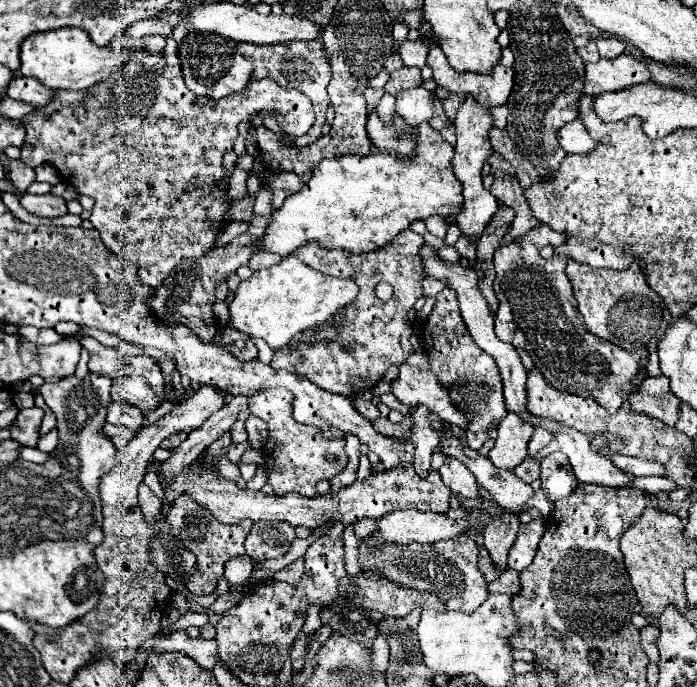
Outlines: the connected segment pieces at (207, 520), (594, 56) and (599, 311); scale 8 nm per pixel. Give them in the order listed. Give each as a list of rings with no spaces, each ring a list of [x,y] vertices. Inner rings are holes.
[[[182,494],[174,500],[174,504],[170,506],[170,512],[168,512],[166,518],[172,524],[172,530],[176,532],[176,536],[182,540],[182,544],[186,548],[190,548],[190,552],[194,552],[196,560],[198,560],[198,564],[196,564],[198,570],[196,570],[196,574],[192,574],[186,580],[186,588],[194,596],[212,594],[218,580],[224,574],[224,564],[230,558],[246,554],[244,552],[244,540],[250,534],[253,521],[245,519],[240,524],[222,524],[222,522],[214,520],[214,516],[210,516],[210,510],[202,508],[196,500],[190,500],[190,496],[186,496],[186,494]]]
[[[590,40],[590,44],[588,46],[584,46],[584,48],[578,48],[578,56],[584,60],[584,64],[588,64],[588,62],[594,62],[594,60],[598,60],[600,56],[598,56],[598,50],[596,50],[596,44]]]
[[[568,260],[566,276],[572,282],[572,290],[578,302],[578,310],[584,316],[586,328],[624,350],[644,348],[656,334],[664,310],[662,298],[648,286],[646,276],[640,272],[638,262],[632,262],[626,270],[616,272],[610,268],[590,268]]]

